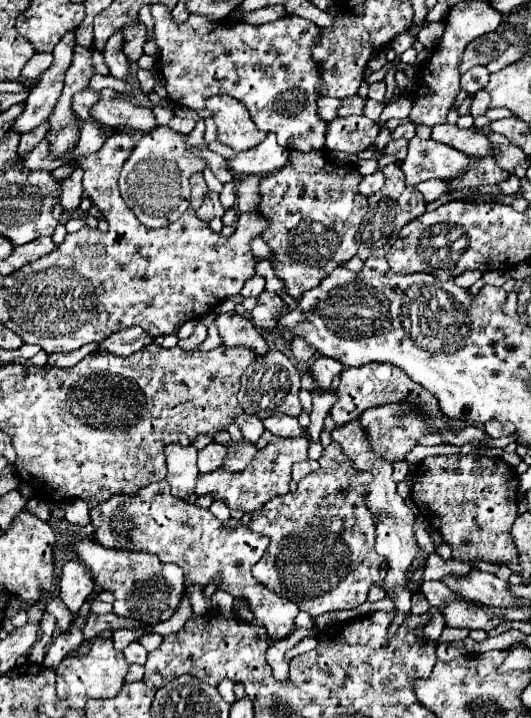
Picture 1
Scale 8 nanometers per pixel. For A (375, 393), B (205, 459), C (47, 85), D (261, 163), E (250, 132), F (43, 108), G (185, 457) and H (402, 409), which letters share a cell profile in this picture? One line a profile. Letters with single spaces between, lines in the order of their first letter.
A
B
C F
D
E
G
H

